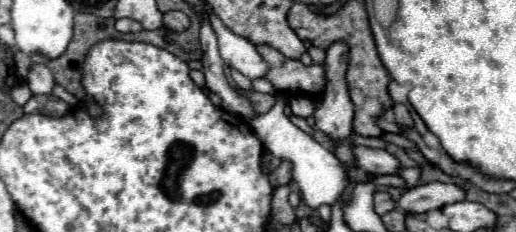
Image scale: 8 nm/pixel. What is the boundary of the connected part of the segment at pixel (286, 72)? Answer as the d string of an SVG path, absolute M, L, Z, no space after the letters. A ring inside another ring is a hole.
M256 45L256 49L270 67L266 73L266 79L274 85L276 91L280 93L292 91L292 93L304 93L312 97L322 95L326 87L324 65L312 63L306 67L302 65L302 61L288 59L270 45Z

